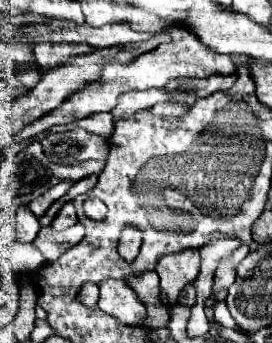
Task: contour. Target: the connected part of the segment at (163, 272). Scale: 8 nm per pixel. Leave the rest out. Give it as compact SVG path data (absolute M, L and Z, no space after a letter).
M183 250L177 254L167 254L157 264L157 274L161 278L159 292L161 304L175 304L179 292L185 284L193 282L199 274L199 250Z

